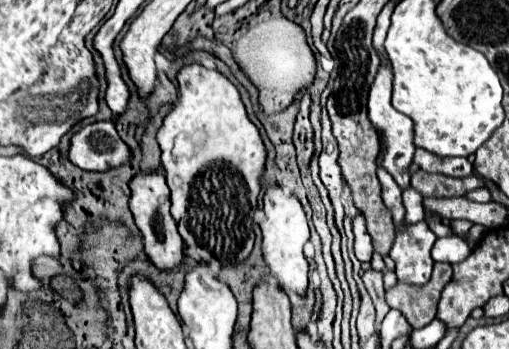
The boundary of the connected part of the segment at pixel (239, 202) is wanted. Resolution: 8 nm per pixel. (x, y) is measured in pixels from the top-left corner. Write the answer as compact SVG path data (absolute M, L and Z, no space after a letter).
M194 63L194 65L184 67L184 69L178 73L178 87L180 87L180 99L178 99L178 103L174 105L174 109L166 115L164 125L162 125L162 129L158 131L158 135L156 135L156 139L158 139L158 143L160 143L160 149L162 149L162 167L164 167L166 183L168 183L168 187L170 187L170 191L172 191L172 217L174 217L174 221L176 221L176 225L178 225L178 233L180 233L180 237L182 237L186 249L188 249L188 255L192 255L192 237L200 237L200 239L204 237L204 239L208 239L208 243L204 245L206 253L196 255L196 257L200 257L200 261L210 263L210 259L214 257L216 261L220 261L222 267L240 265L240 263L244 263L244 261L248 259L248 255L250 255L250 251L252 251L252 245L254 245L254 229L252 229L254 221L252 221L252 215L254 215L254 211L256 211L256 207L258 207L258 195L260 195L260 191L262 191L260 181L262 181L262 175L264 175L264 171L266 171L266 155L268 155L268 153L266 153L266 147L264 147L264 141L262 141L262 137L260 137L258 127L248 119L248 113L246 113L246 107L244 107L244 103L242 103L242 99L240 99L238 89L236 89L222 73L210 71L210 69L206 69L206 67Z

